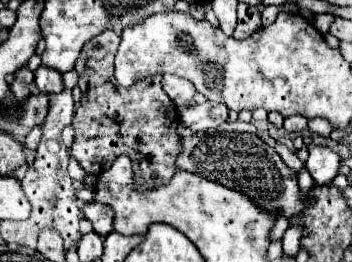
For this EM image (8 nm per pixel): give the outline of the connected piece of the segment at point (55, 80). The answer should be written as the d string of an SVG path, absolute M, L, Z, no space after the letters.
M41 66L35 72L35 84L41 92L47 92L47 94L61 92L65 88L63 80L61 80L61 74L57 70L51 70L51 68L45 68L45 66Z

